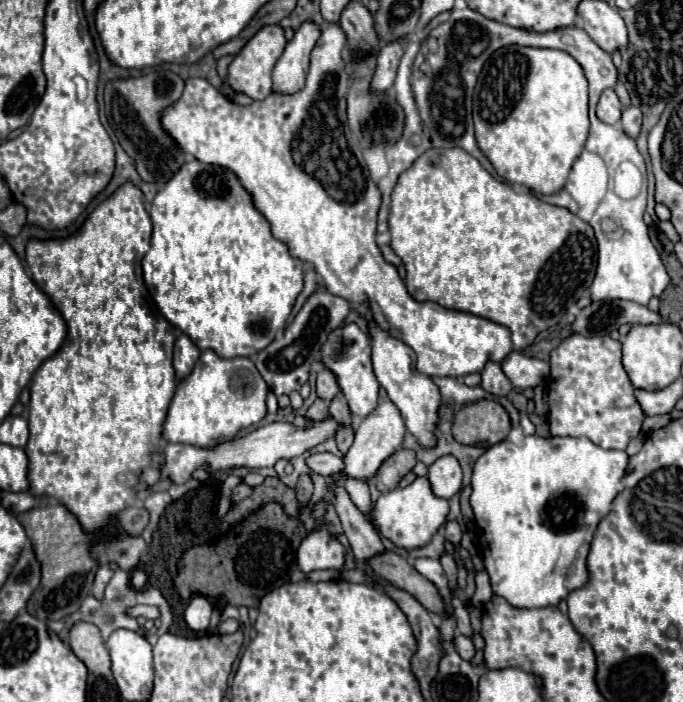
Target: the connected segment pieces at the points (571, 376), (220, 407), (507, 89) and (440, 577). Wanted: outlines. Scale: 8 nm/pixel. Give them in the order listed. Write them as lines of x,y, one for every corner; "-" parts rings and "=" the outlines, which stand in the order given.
572,334
564,338
558,348
550,354
550,378
548,378
548,424
552,436
586,436
596,446
604,450
626,450
628,442
640,434
644,412
634,398
634,386
622,366
620,342
612,340
610,336
580,336
=
204,350
194,364
194,370
178,380
162,428
162,438
166,442
190,446
214,446
230,440
266,416
266,394
268,386
250,358
226,360
212,350
=
504,46
496,50
484,64
474,90
474,126
476,142
492,162
498,176
512,184
522,184
538,194
554,194
564,188
574,160
580,156
588,136
588,80
584,68
554,48
=
416,558
414,568
416,568
426,580
430,580
432,584
436,584
436,588
438,588
440,592
448,590
448,578
446,578
446,574
444,574
444,570
442,570
442,566
440,566
438,560
434,560
434,558

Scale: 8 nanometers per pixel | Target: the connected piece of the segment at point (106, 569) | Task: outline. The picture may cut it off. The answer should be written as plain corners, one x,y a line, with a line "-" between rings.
100,565
98,568
98,574
96,574
96,580
94,580
94,588
92,588
92,594
96,598
102,598
104,594
104,588
113,576
113,571
108,565

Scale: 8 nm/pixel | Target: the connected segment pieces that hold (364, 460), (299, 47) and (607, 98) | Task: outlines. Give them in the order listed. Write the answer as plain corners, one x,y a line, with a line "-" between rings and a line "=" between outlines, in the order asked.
386,398
386,400
380,402
380,404
376,406
376,410
374,410
372,414
368,414
368,416
360,422
360,426
356,428
356,440
354,440
352,448
346,452
346,458
344,458
344,464
346,464
346,470
344,470
344,472
346,472
348,476
352,476
352,478
362,478
362,480
372,478
372,476
378,472
380,464
382,464
392,452
396,452
396,450
400,448
404,434
406,434
404,420
402,420
398,408
=
304,22
286,44
280,60
272,72
272,90
280,94
292,94
304,88
304,80
308,74
310,52
320,38
320,26
312,22
=
606,88
600,96
598,108
596,108
596,116
604,122
604,124
618,124
620,116
622,116
622,104
614,92
614,88

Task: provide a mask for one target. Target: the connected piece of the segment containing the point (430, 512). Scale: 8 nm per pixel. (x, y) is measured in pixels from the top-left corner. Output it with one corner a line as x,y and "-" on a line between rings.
426,476
416,478
406,488
394,488
382,494
372,508
372,520
378,524
380,532
386,538
390,538
396,546
402,546
406,550
428,544
432,534
446,522
446,516
448,516
448,500
434,496
430,480

